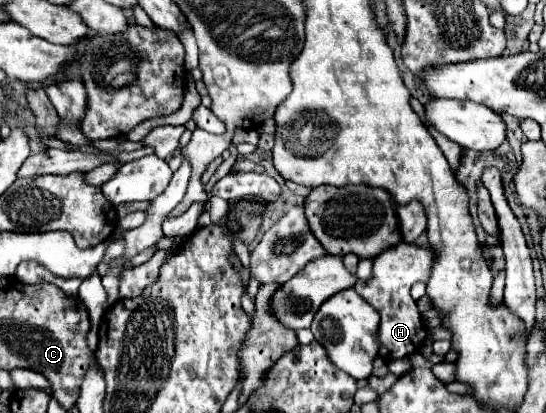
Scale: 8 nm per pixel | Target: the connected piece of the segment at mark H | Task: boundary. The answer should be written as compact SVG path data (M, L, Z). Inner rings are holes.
M398 243L384 249L380 255L372 259L372 277L366 283L356 283L354 289L360 297L366 299L380 313L378 325L378 345L380 355L384 359L400 359L418 351L422 341L426 339L426 329L422 325L422 315L416 307L416 301L410 297L410 287L416 281L428 281L432 267L432 251L420 249L416 245Z

